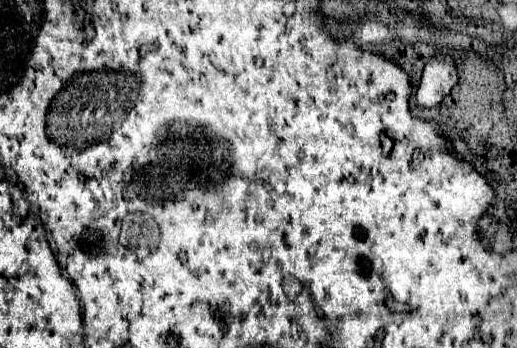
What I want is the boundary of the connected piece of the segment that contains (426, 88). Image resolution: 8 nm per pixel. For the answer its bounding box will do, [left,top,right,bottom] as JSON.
[415,55,459,109]

